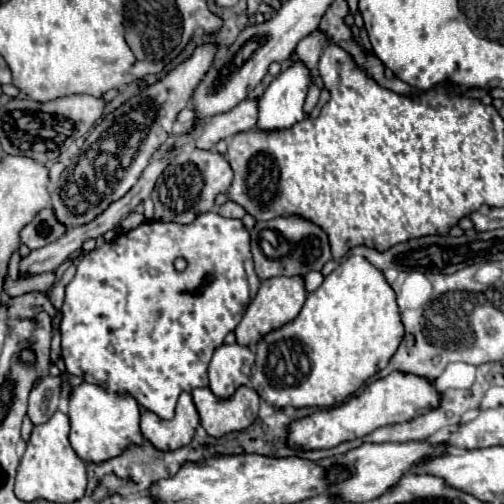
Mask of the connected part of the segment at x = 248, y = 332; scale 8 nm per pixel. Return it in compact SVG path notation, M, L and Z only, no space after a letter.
M270 278L270 280L262 282L260 290L258 290L256 298L250 302L242 322L234 330L236 342L240 346L258 344L266 334L270 334L270 332L286 326L288 322L292 322L298 316L304 300L306 300L306 290L304 290L302 278Z

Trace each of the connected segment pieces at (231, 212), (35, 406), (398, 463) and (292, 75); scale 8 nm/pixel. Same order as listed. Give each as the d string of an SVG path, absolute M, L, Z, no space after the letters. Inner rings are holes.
M228 200L226 204L222 204L220 208L218 208L218 214L220 216L224 216L224 218L244 218L244 210L242 210L242 206L238 206L236 202L232 202L232 200Z
M46 376L42 378L40 386L30 392L28 398L28 418L34 426L48 422L50 416L58 410L60 398L60 378Z
M400 442L400 444L362 444L344 454L338 462L352 472L352 478L336 484L336 494L344 502L366 502L380 498L382 494L396 488L400 478L412 470L418 462L426 462L434 456L444 456L448 452L448 444L430 444L430 442Z
M302 62L280 72L258 100L256 128L260 132L278 132L300 122L308 86L308 68Z

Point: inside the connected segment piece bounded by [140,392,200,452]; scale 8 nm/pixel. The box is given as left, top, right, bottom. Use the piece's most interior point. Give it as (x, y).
(168, 435)

